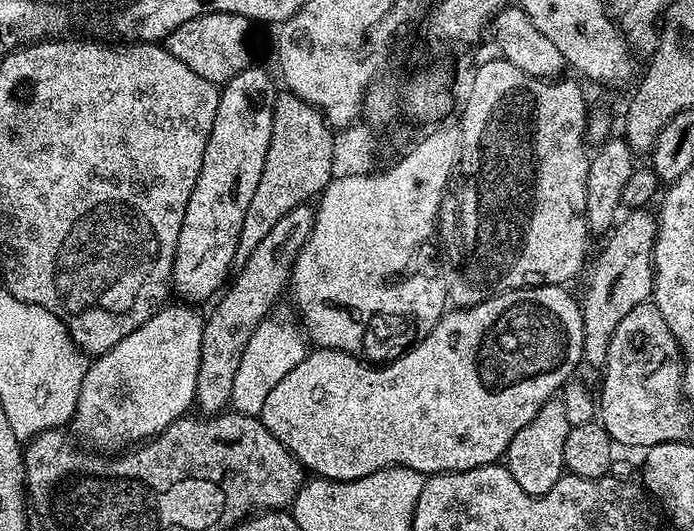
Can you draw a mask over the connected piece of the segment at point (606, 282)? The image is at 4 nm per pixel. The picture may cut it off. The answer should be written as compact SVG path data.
M632 210L627 213L607 233L608 241L592 268L592 278L588 282L588 290L582 295L582 350L583 363L596 370L603 369L608 353L608 343L622 318L634 310L634 306L645 303L652 294L652 246L656 241L655 215L648 210Z

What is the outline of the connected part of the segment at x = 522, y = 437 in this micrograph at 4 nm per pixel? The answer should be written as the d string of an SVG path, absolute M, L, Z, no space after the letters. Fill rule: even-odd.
M553 398L544 403L542 410L538 410L538 414L534 414L534 418L530 418L530 422L518 430L518 434L514 434L506 453L506 467L514 482L518 482L526 494L545 496L565 475L566 434L570 434L571 429L570 422L566 420L563 399Z

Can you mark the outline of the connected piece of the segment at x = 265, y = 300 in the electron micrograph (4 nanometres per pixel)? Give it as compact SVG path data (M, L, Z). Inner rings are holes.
M311 203L294 206L294 210L290 210L286 218L280 219L271 228L270 234L266 234L266 238L262 238L262 242L254 246L254 254L250 254L250 258L246 258L246 262L239 265L226 291L211 305L212 313L207 313L202 330L200 369L194 399L195 407L200 407L201 413L219 413L227 405L224 403L232 400L234 374L238 374L242 350L246 350L250 334L254 334L256 327L271 313L268 311L275 304L276 298L285 293L292 274L292 263L296 261L298 250L312 233L313 215L314 208Z

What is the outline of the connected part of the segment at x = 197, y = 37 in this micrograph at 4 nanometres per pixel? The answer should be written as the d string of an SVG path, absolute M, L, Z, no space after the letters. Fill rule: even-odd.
M202 14L190 22L182 22L178 30L169 34L166 47L174 58L186 62L198 78L206 78L210 83L223 86L234 74L243 68L249 67L252 52L248 49L248 35L252 32L253 25L242 14Z

